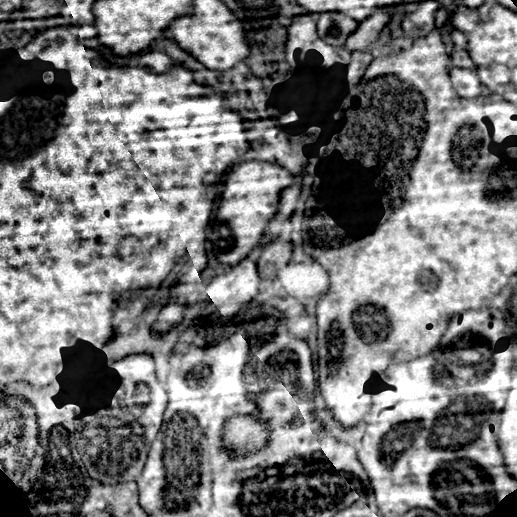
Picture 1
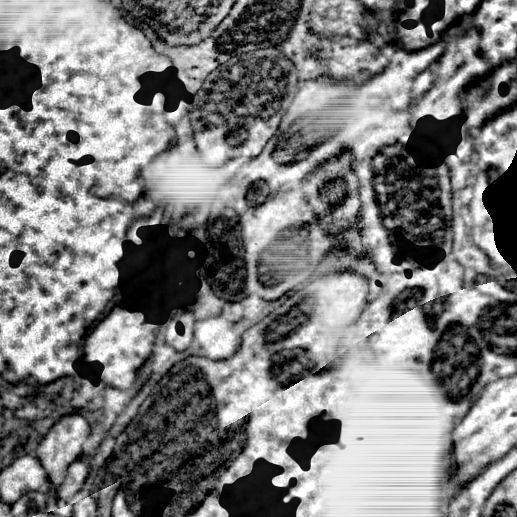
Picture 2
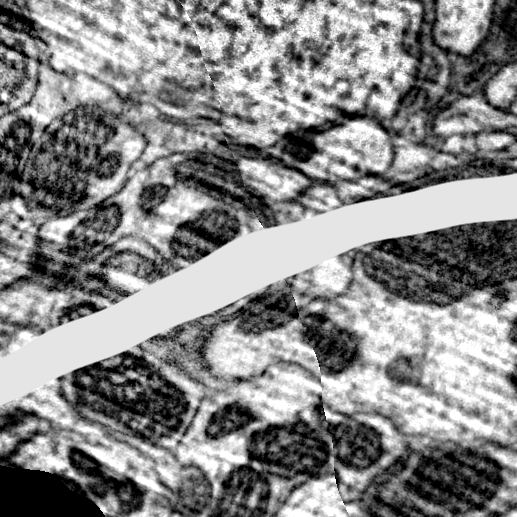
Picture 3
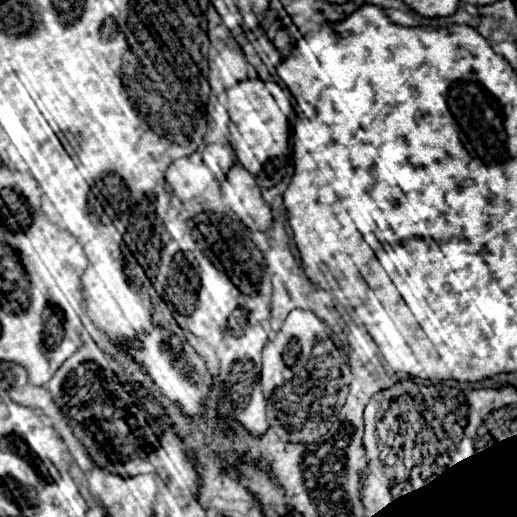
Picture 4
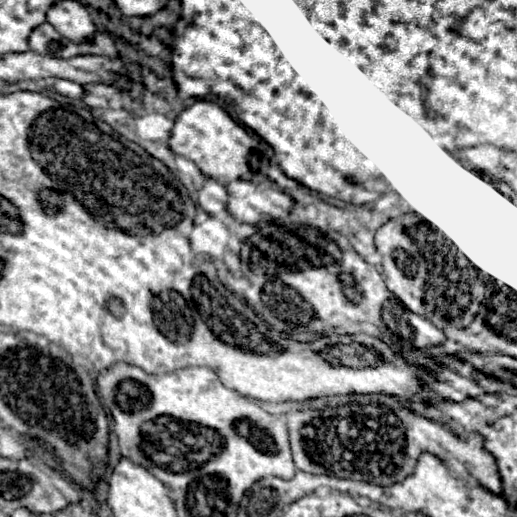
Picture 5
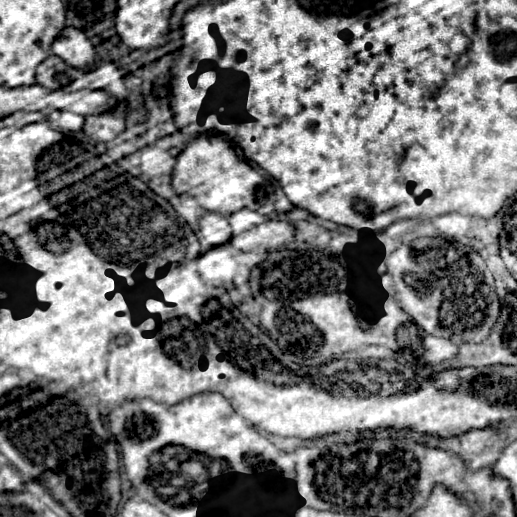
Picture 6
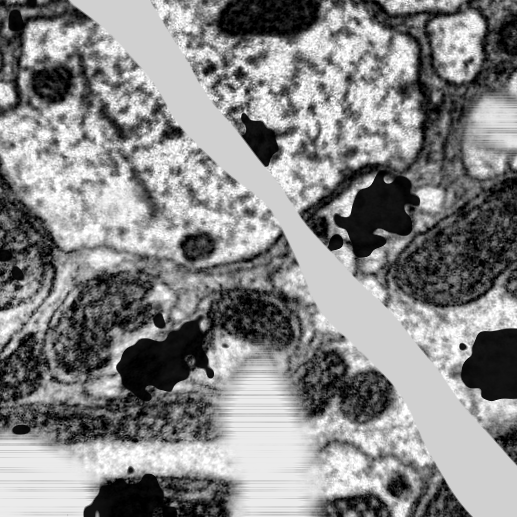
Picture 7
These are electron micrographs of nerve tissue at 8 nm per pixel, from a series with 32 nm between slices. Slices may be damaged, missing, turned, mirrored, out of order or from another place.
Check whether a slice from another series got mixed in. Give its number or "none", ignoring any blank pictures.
none

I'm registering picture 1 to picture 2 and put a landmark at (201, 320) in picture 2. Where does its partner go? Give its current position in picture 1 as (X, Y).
(281, 277)

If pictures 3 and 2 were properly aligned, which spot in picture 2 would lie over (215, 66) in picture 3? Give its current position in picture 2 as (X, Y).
(80, 189)

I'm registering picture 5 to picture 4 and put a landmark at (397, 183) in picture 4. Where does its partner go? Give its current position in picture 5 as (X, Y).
(377, 35)

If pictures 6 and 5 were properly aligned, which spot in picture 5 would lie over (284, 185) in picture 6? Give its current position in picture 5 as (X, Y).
(276, 154)

